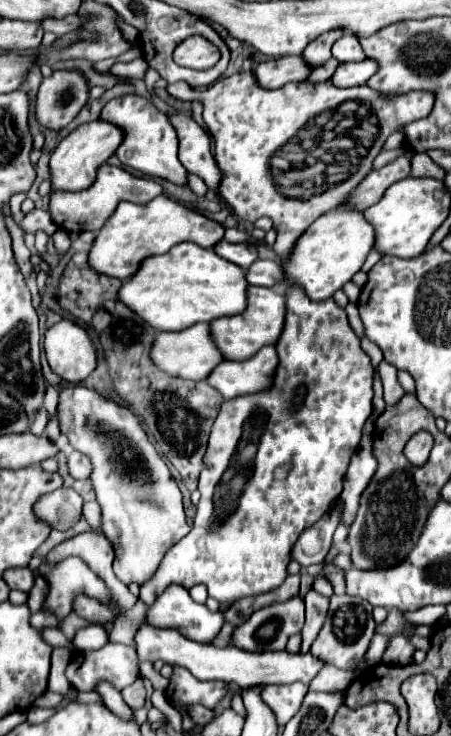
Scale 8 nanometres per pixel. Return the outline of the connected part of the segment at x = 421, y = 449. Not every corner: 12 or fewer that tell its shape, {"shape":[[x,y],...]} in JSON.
{"shape":[[419,431],[406,444],[404,455],[413,465],[423,465],[434,440]]}

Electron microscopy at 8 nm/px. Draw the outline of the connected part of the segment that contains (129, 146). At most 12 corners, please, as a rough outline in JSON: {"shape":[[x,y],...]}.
{"shape":[[138,95],[100,119],[124,129],[122,165],[188,185],[170,119]]}

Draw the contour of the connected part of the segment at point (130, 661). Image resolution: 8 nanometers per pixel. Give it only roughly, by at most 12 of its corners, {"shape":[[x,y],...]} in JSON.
{"shape":[[108,643],[72,655],[66,677],[76,691],[100,681],[114,689],[136,679],[136,649]]}

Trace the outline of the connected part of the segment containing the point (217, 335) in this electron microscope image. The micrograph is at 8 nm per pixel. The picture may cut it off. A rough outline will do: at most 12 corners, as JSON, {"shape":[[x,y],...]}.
{"shape":[[248,287],[240,315],[210,321],[216,349],[228,361],[274,345],[286,299]]}

